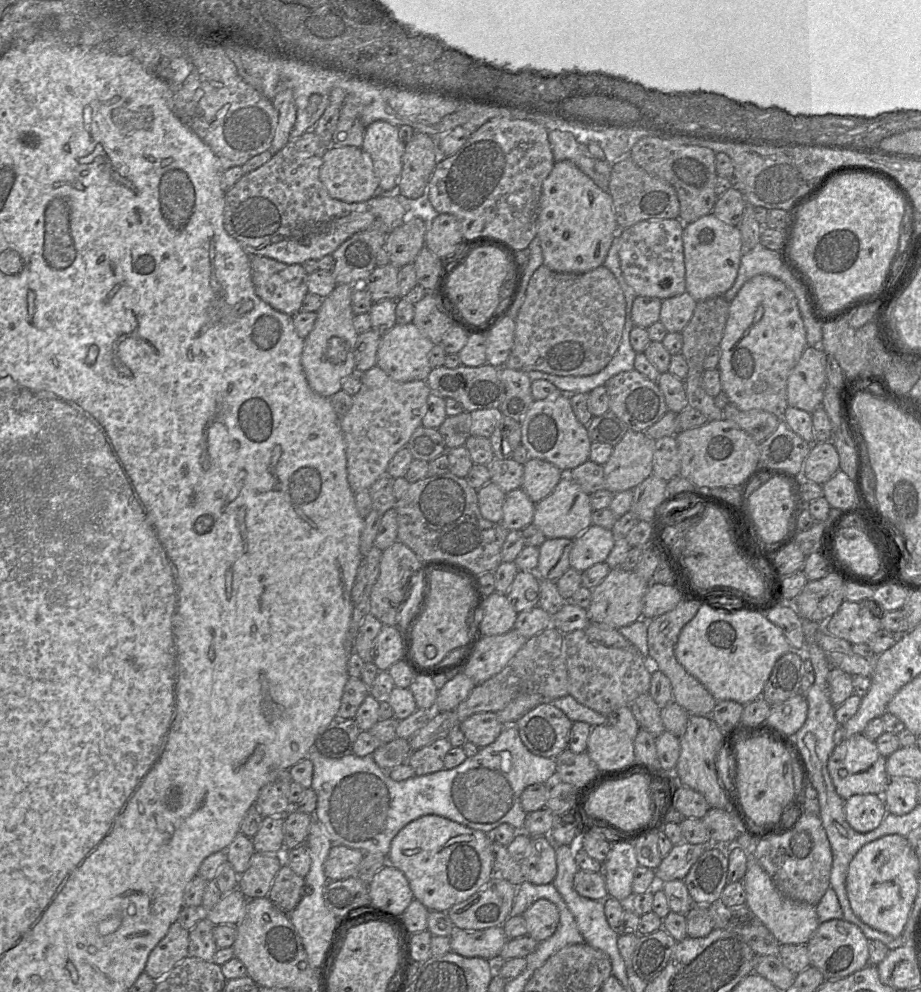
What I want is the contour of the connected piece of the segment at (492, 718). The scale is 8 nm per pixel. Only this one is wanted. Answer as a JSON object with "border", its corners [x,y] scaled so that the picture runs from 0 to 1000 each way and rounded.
{"border":[[[536,718],[514,720],[501,727],[498,733],[507,748],[511,748],[520,754],[535,749],[547,735],[546,729]]]}

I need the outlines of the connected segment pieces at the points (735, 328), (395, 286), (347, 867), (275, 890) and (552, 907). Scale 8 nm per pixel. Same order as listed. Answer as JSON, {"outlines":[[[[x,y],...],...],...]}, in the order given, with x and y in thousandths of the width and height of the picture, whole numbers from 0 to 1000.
{"outlines":[[[[838,278],[817,279],[792,307],[779,370],[784,394],[803,413],[825,412],[849,420],[856,410],[856,379],[876,349],[873,327],[860,293]]],[[[426,266],[407,269],[400,280],[392,287],[402,296],[406,305],[415,302],[431,302],[433,299],[433,270]]],[[[362,852],[353,869],[352,880],[356,888],[385,883],[396,860],[375,852]]],[[[307,871],[295,888],[290,904],[305,918],[315,921],[330,901],[330,885]]],[[[594,906],[583,907],[566,923],[571,928],[572,943],[585,951],[603,941],[608,928],[605,913]]]]}

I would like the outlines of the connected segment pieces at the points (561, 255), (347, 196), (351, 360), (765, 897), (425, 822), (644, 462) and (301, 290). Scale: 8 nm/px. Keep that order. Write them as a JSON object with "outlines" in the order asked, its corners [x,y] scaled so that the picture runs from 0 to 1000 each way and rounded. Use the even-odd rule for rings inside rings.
{"outlines":[[[[603,163],[588,186],[583,220],[591,267],[608,275],[635,275],[654,268],[671,233],[661,193],[654,192],[622,163]]],[[[356,148],[350,155],[347,181],[360,200],[376,205],[396,204],[414,196],[404,162],[393,149]]],[[[367,286],[364,291],[350,301],[340,332],[330,342],[327,367],[336,389],[346,398],[358,401],[369,393],[374,381],[387,372],[385,348],[389,341],[383,322],[382,295],[389,288]]],[[[818,861],[813,865],[806,890],[810,900],[809,912],[835,936],[847,952],[875,953],[877,951],[890,931],[886,913],[860,907],[847,900],[835,882],[819,866]]],[[[460,822],[442,831],[428,844],[423,852],[423,858],[421,860],[421,870],[438,879],[444,889],[444,893],[447,897],[450,905],[456,908],[466,918],[485,919],[492,912],[505,908],[510,903],[516,901],[535,884],[534,846],[532,842],[523,838],[515,837],[480,823]]],[[[682,433],[655,468],[658,493],[664,497],[687,493],[705,481],[711,445],[698,434]]],[[[271,258],[278,296],[299,313],[320,318],[334,296],[334,277],[327,266],[309,266],[287,258]]]]}

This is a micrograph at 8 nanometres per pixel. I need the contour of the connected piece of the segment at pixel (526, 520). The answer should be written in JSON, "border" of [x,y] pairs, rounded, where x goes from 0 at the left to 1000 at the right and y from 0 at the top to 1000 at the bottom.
{"border":[[[561,492],[549,497],[544,528],[552,534],[567,534],[577,528],[581,509],[573,499]]]}

